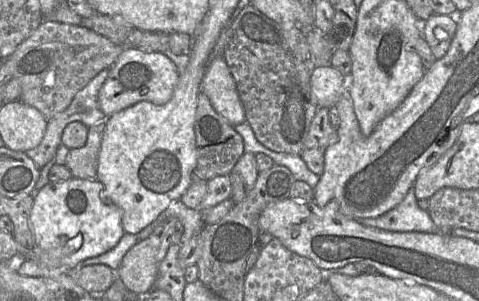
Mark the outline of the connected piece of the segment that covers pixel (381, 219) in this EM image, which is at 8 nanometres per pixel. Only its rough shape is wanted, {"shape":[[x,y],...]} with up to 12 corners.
{"shape":[[414,185],[393,209],[358,221],[386,231],[440,232]]}

